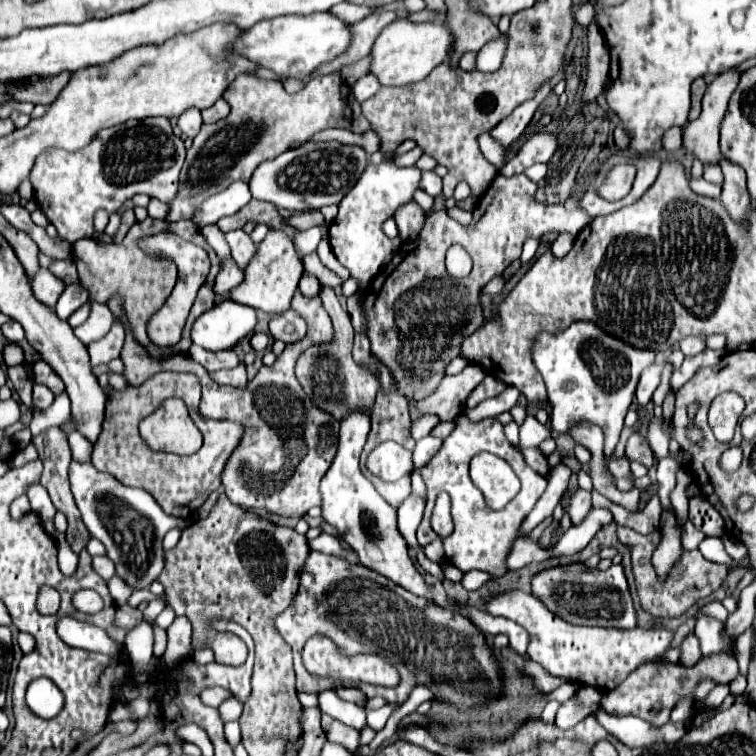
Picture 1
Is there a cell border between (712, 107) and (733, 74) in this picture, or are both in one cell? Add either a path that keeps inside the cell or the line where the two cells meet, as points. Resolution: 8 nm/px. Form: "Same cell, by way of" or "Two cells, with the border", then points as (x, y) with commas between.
Same cell, by way of (722, 92)

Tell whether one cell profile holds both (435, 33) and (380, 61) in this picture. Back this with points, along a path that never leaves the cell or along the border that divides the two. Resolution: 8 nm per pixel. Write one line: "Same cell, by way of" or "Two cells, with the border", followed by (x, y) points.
Same cell, by way of (381, 62)

